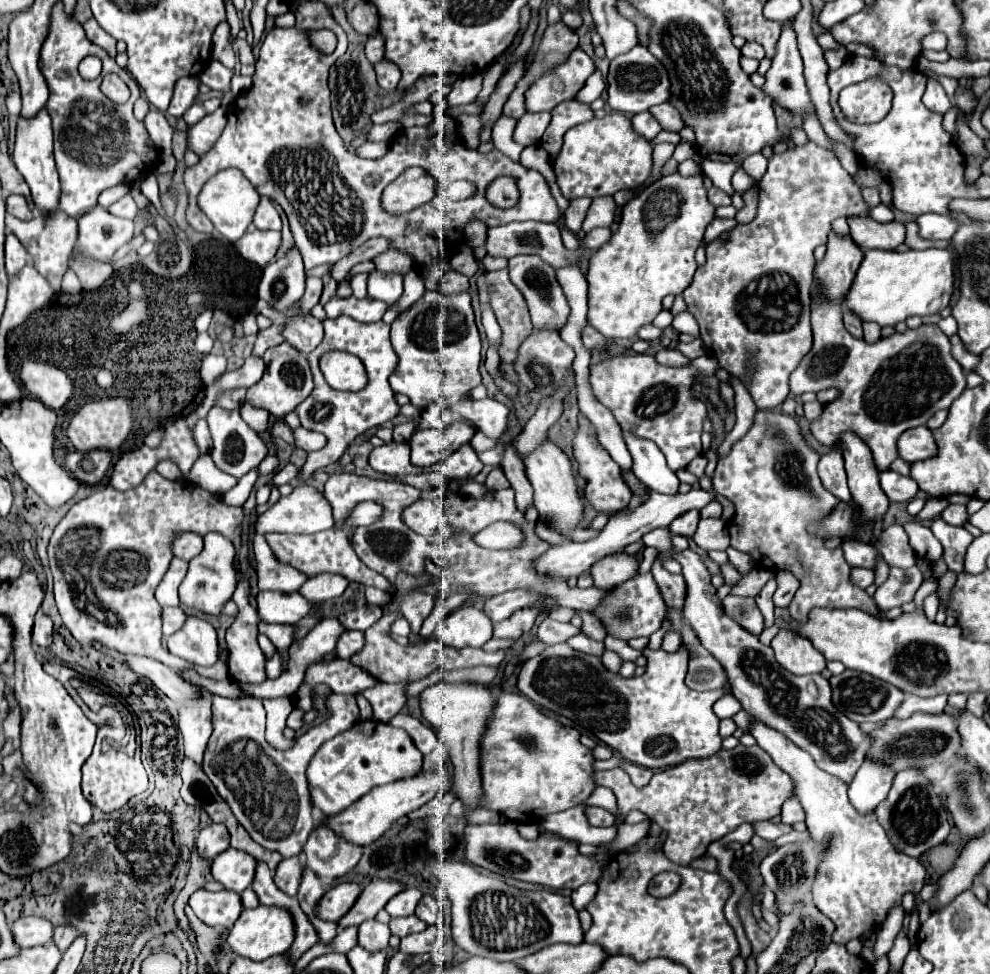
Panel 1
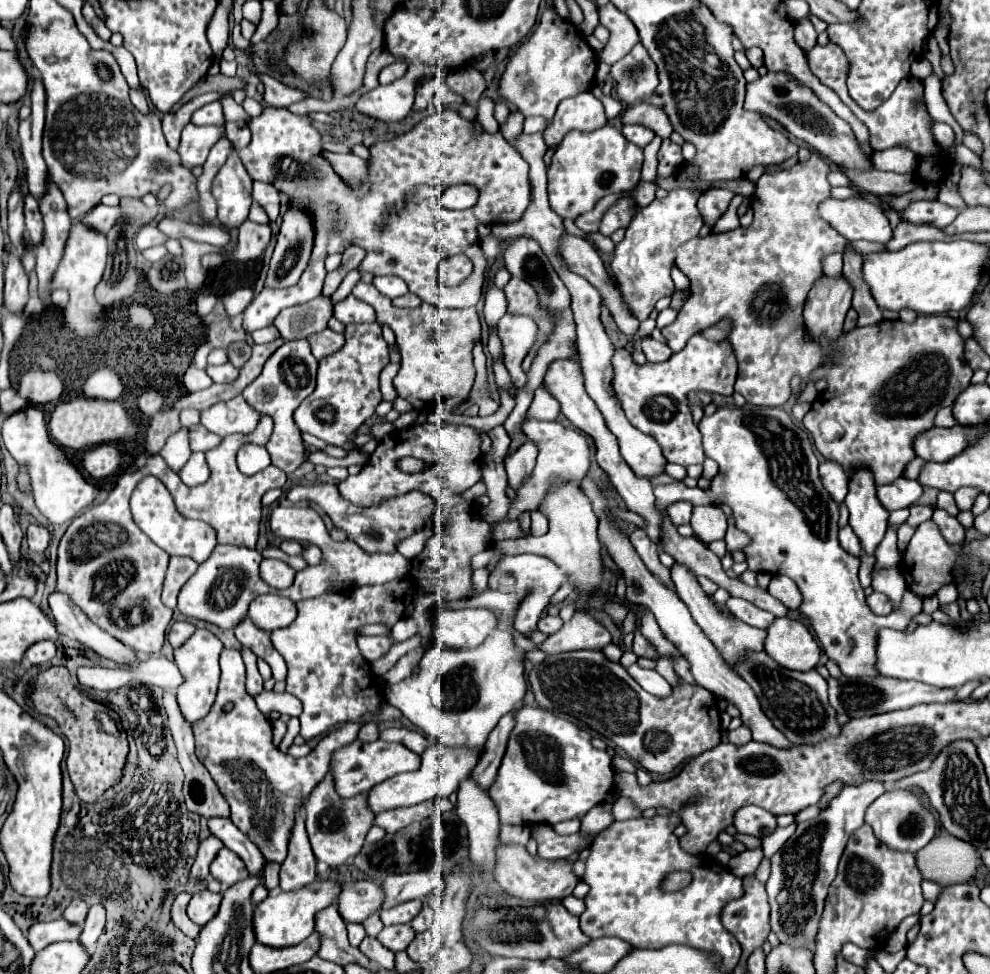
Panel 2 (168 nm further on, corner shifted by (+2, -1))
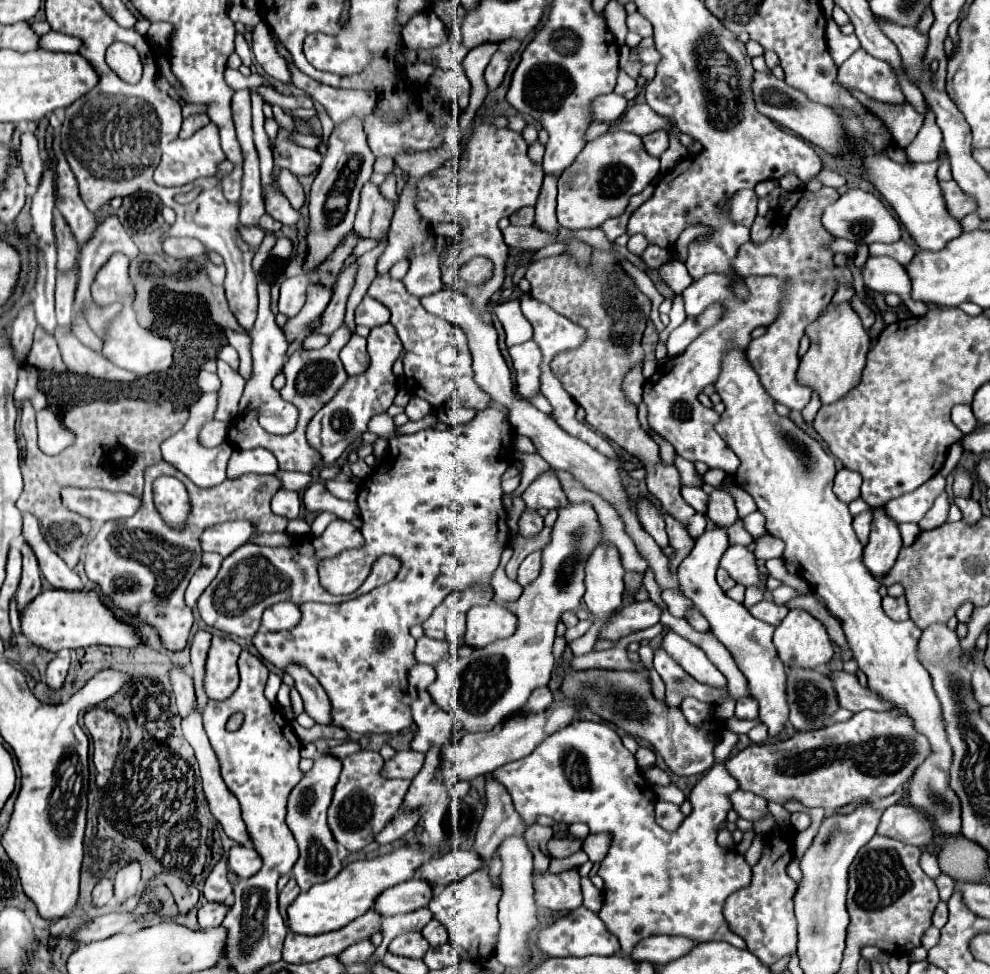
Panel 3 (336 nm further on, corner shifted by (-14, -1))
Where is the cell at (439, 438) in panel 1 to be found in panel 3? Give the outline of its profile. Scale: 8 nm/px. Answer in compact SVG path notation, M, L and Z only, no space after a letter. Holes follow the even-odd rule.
M488 408L480 412L488 414L482 414L482 418L474 416L474 420L462 428L428 428L416 434L392 438L380 466L370 472L366 480L362 480L358 492L358 508L364 522L360 532L366 540L366 546L364 550L348 550L346 554L340 554L330 562L340 562L346 556L368 556L370 570L370 564L380 554L396 554L402 560L402 570L392 582L340 604L306 602L300 606L302 620L296 628L278 634L258 632L252 638L262 658L272 662L278 670L284 672L286 664L296 660L318 678L330 698L334 726L338 728L358 734L384 734L408 728L412 714L406 674L416 664L416 660L412 658L414 638L408 634L408 628L422 624L432 614L432 610L442 604L442 600L446 600L446 596L450 596L454 590L490 588L492 574L498 568L510 534L506 526L508 514L502 504L504 492L500 488L500 482L503 473L510 466L512 426L506 428L504 412L500 410Z

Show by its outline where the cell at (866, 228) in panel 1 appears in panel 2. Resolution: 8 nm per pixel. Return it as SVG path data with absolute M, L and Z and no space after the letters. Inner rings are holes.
M860 196L846 200L828 198L818 206L818 216L848 242L868 240L886 244L892 238L892 228L884 212Z

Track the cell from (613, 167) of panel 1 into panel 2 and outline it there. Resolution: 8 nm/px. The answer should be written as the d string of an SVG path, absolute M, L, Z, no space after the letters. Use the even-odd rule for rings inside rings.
M610 124L594 132L572 130L560 142L548 168L548 200L552 210L560 218L576 220L576 216L592 210L602 196L636 188L642 162L642 150L628 142L622 132Z

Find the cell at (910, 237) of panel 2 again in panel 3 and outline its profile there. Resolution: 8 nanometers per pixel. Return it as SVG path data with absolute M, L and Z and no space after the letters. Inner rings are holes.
M900 240L894 244L870 244L870 256L890 256L900 264L908 264L916 254L916 246Z

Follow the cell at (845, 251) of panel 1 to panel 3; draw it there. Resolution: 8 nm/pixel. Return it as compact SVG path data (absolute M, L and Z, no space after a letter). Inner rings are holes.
M842 302L828 304L820 316L806 326L806 336L810 338L810 348L800 362L798 380L800 384L816 390L822 398L822 404L832 404L848 394L848 390L852 390L852 386L856 386L860 380L860 372L866 364L866 352L870 350L868 332L864 330L850 302Z

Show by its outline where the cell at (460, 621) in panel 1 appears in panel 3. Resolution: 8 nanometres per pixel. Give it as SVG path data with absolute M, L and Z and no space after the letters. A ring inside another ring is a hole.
M498 604L474 606L466 614L464 644L480 648L498 638L512 636L514 630L516 630L516 616L510 610Z

